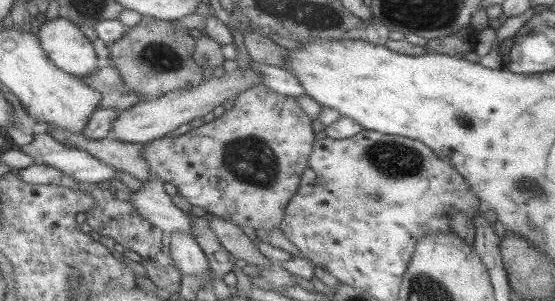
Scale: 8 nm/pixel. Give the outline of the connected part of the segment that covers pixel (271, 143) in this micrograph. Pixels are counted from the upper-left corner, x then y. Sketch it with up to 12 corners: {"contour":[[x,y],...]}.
{"contour":[[263,85],[179,137],[153,179],[253,229],[280,227],[314,143]]}

